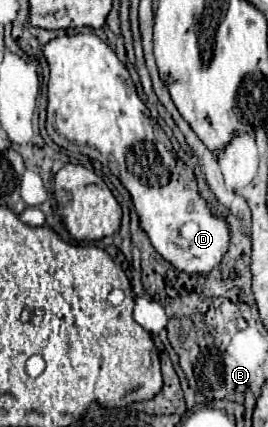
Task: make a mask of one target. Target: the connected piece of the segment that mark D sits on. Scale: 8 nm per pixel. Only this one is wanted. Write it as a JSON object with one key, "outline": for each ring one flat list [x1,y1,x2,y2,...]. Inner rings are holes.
{"outline":[[66,34,50,40,42,48,42,54,50,68,46,120,46,130,50,138,58,146,69,151,82,152,92,160,98,160,102,166,110,168,110,172,130,192,132,204,140,218,140,228,148,234,154,250,176,270,188,274,206,274,216,268,228,250,228,224,212,216,208,204,200,198,194,172,176,158,168,136,164,134,164,130,160,130,156,120,148,116,150,112,138,98,128,70,116,58,112,48,94,34],[140,142,150,142,156,146,134,146]]}

